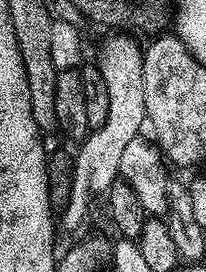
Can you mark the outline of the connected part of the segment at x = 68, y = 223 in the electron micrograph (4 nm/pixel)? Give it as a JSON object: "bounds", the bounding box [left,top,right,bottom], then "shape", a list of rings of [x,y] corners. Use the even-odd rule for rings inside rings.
{"bounds":[57,33,147,231],"shape":[[[111,33],[103,43],[103,52],[99,55],[97,66],[101,77],[105,77],[105,89],[109,91],[109,117],[105,125],[92,130],[87,138],[78,144],[79,152],[73,155],[73,189],[69,201],[61,209],[57,223],[60,228],[75,231],[83,223],[87,210],[91,207],[95,195],[102,196],[119,179],[119,166],[124,149],[129,141],[140,138],[142,127],[145,127],[147,106],[145,97],[145,58],[139,48],[140,40],[131,33]]]}

